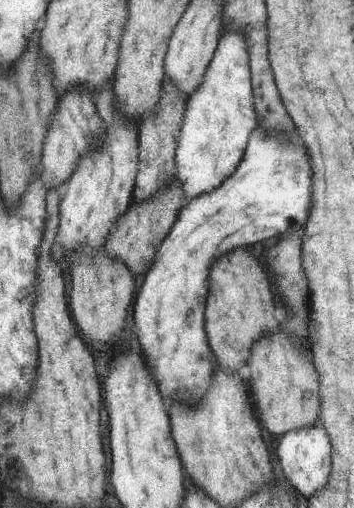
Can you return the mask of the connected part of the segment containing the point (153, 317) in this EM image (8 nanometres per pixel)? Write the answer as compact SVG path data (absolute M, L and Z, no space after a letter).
M258 125L249 135L247 149L236 171L211 194L202 194L179 211L170 233L160 242L153 261L140 286L134 305L135 343L140 346L159 394L165 402L177 400L188 406L198 404L215 382L215 355L205 332L205 312L212 264L239 248L250 248L257 241L284 237L302 229L310 211L312 169L306 151L298 142L288 142L280 135L266 135Z

